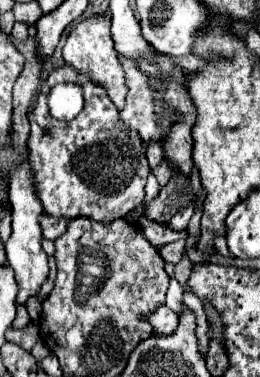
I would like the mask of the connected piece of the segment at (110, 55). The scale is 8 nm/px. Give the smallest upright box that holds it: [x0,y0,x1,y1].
[64,16,128,110]

